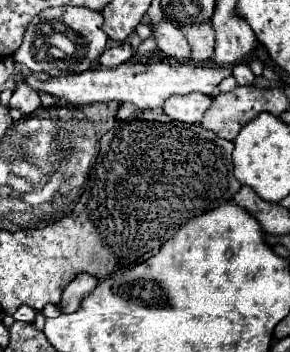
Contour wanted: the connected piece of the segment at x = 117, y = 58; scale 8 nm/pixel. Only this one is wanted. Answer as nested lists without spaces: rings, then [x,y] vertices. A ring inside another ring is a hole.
[[[120,43],[120,45],[114,45],[114,47],[106,49],[100,55],[98,61],[100,61],[102,67],[118,67],[118,65],[126,63],[130,57],[132,57],[132,45],[130,43]]]

